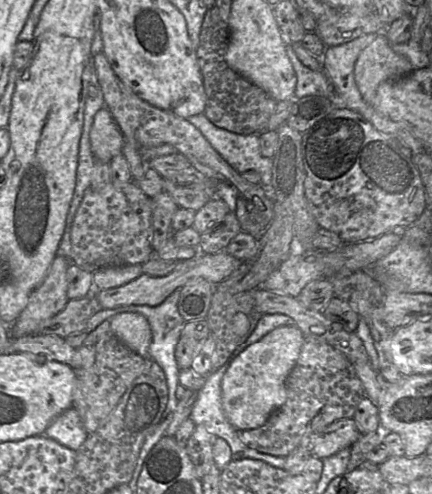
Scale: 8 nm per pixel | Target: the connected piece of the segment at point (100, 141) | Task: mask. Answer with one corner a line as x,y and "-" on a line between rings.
106,107
95,115
90,131
93,156
100,162
110,161
122,152
124,136

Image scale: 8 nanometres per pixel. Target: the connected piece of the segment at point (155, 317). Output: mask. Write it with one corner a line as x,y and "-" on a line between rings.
175,290
171,293
162,303
157,306
148,306
148,305
126,305
120,306
117,308
106,308
101,309
96,312
96,308
94,304
91,302
91,306
93,308
94,314
87,321
85,332
90,333
94,330
100,323
105,320
109,320
115,314
121,312
138,312
145,316
147,319
149,326
152,332
152,339
149,346
148,357
156,361
160,367
163,369
163,372
166,377
167,386
168,386
168,402
166,405
166,409
161,417
160,422
153,428
155,429
155,433
152,435
154,437
157,436
157,441
159,441
164,435
166,435
166,430
170,423
172,422
173,415
178,403
178,399
176,398
175,391
177,385
179,385
178,377
179,377
179,367
177,365
175,359
175,347
180,335
180,332
185,324
185,320
178,312
177,302
179,299
179,290

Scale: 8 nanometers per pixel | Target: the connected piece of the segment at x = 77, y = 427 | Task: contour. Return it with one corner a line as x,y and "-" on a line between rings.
70,407
48,426
44,435
77,451
87,440
89,433
76,409

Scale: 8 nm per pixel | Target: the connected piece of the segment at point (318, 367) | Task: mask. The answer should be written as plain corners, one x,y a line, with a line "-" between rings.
305,338
285,386
285,402
262,426
237,431
238,438
247,447
285,458
310,435
322,432
335,421
352,418
364,396
362,383
346,356
331,345
312,338

